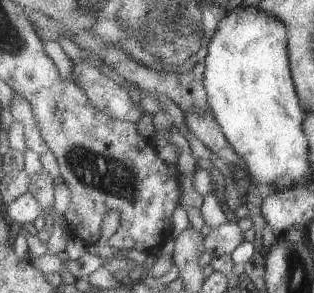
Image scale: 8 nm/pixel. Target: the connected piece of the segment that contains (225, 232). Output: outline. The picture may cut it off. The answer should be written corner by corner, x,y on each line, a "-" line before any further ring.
227,222
215,230
211,229
207,236
204,237
206,254
213,258
231,254
245,241
245,232
241,230
239,222

